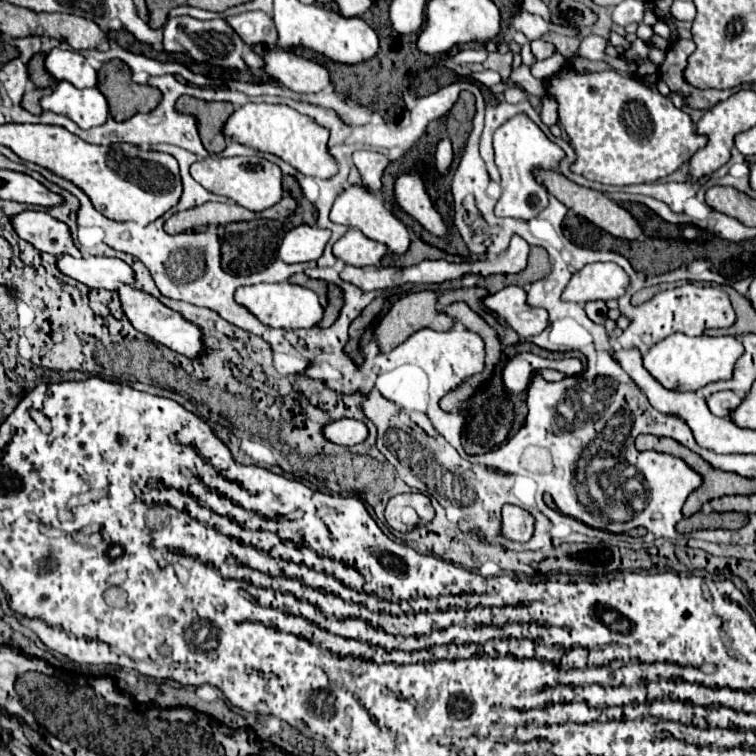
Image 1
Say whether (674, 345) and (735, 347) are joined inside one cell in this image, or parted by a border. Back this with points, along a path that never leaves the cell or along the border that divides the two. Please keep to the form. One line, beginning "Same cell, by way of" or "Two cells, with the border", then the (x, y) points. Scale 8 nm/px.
Same cell, by way of (703, 359)

